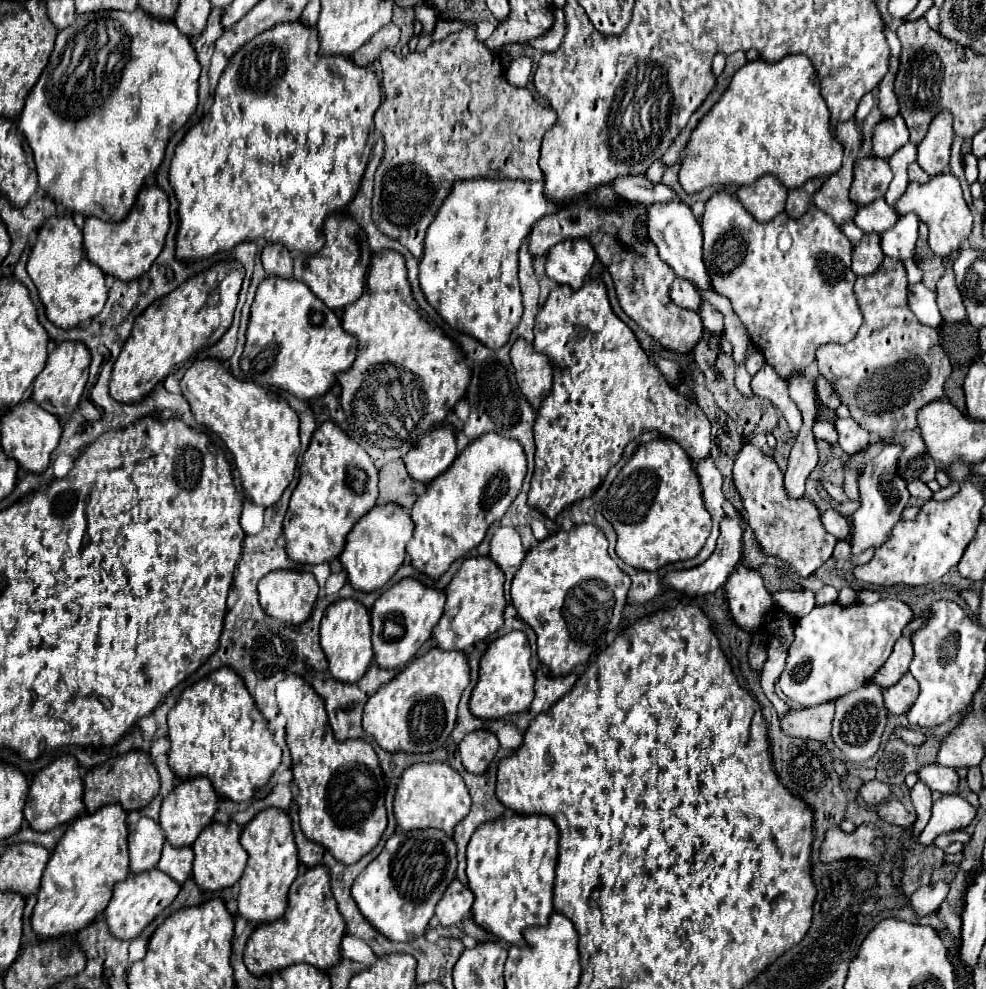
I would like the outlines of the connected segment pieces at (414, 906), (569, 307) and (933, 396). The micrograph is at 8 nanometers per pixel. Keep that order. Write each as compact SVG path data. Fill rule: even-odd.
M433 828L409 830L409 832L397 830L385 842L381 854L373 862L369 862L367 868L355 878L351 896L355 898L367 922L379 932L383 932L383 936L387 936L393 942L409 942L425 932L429 920L435 914L437 902L441 900L447 886L455 880L455 870L457 870L457 848L453 838L447 836L443 830L433 830Z
M587 280L579 290L557 286L535 318L535 352L549 356L553 368L553 388L537 410L535 420L535 474L529 490L529 506L539 508L555 520L567 506L593 496L609 468L621 460L623 448L639 436L641 430L657 430L675 440L687 456L697 462L709 454L711 424L703 410L691 398L675 392L661 370L651 362L631 328L619 320L609 304L603 280Z
M885 258L875 276L861 276L855 282L855 298L863 314L863 324L857 336L847 344L825 344L817 350L819 374L833 386L841 402L847 404L851 418L859 426L863 426L873 440L875 438L885 440L891 438L893 434L915 430L917 412L925 404L945 398L943 386L951 376L951 364L941 348L939 332L935 328L919 324L919 320L915 318L915 314L907 304L907 294L909 294L907 286L909 284L905 276L905 266L899 264L899 260Z

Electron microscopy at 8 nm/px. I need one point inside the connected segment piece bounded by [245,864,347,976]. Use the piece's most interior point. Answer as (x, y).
(311, 930)

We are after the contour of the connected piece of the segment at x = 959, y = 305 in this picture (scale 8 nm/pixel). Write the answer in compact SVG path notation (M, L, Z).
M951 262L943 274L943 278L937 284L937 306L941 310L941 316L945 322L965 322L967 314L965 314L965 306L961 300L961 294L955 286L949 286L949 282L955 282L953 278L953 270L951 270Z

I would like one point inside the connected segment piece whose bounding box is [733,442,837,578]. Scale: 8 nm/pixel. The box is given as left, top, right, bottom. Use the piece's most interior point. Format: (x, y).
(793, 531)

